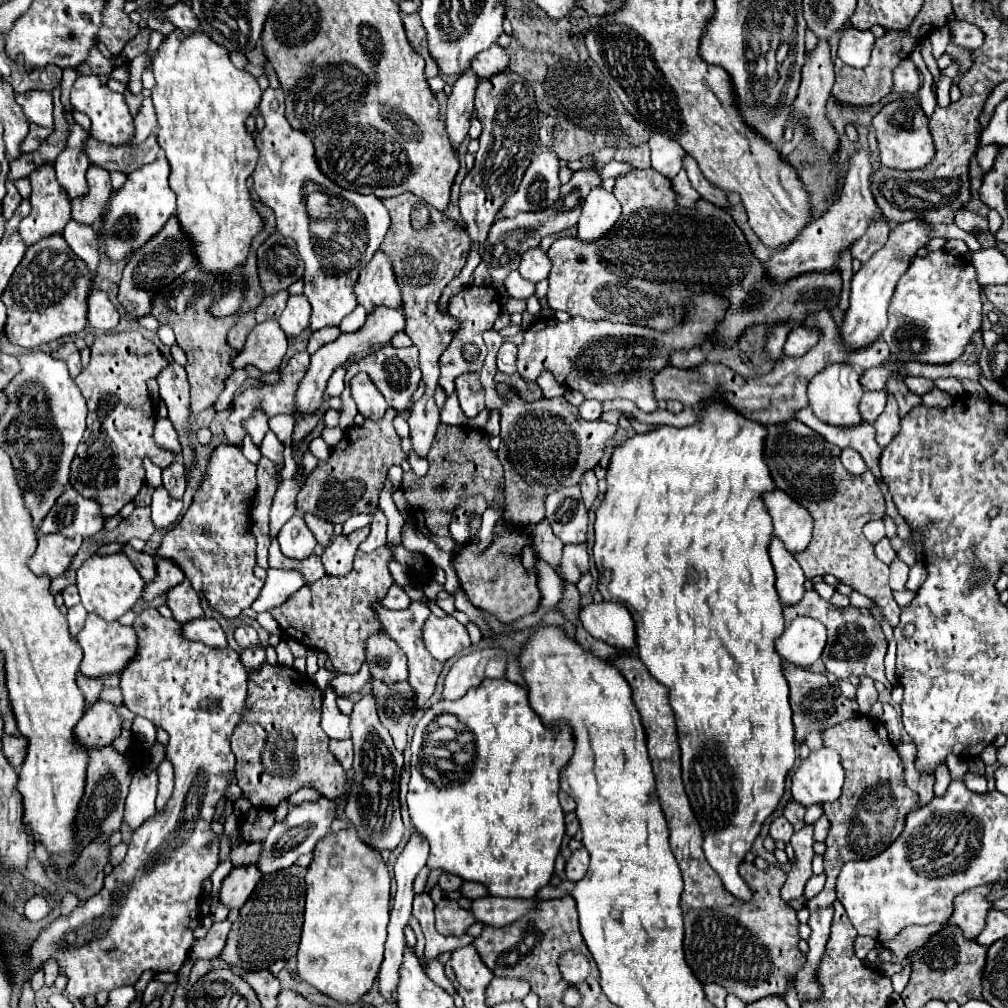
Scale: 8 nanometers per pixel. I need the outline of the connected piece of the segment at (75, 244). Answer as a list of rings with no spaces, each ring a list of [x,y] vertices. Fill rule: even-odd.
[[[71,219],[65,225],[65,229],[63,229],[61,235],[67,241],[67,245],[73,249],[73,253],[77,257],[81,257],[89,265],[91,273],[95,273],[97,263],[99,263],[99,245],[97,245],[97,233],[93,231],[93,227],[75,223]]]

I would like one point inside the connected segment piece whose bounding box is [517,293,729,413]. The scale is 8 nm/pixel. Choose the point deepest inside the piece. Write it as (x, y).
(604, 360)

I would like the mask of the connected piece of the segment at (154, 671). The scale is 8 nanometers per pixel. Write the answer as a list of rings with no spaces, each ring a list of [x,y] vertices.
[[[148,607],[137,615],[135,623],[133,623],[133,629],[137,633],[137,657],[129,661],[129,665],[121,671],[119,679],[121,679],[121,693],[123,693],[123,701],[125,701],[125,707],[131,709],[133,713],[141,715],[141,717],[147,717],[151,719],[157,727],[165,729],[169,733],[169,745],[167,745],[167,759],[173,763],[175,767],[175,791],[173,791],[173,797],[169,799],[167,807],[163,811],[159,811],[153,819],[149,819],[147,823],[143,823],[139,829],[133,831],[133,839],[129,843],[129,851],[127,851],[127,857],[123,859],[123,863],[119,863],[107,877],[105,877],[105,887],[93,895],[91,899],[87,899],[87,903],[81,907],[81,903],[69,913],[69,915],[59,915],[53,923],[49,923],[47,927],[41,929],[41,933],[37,935],[37,939],[31,941],[29,945],[29,959],[31,959],[31,967],[35,969],[41,969],[51,957],[57,961],[59,965],[59,973],[67,977],[67,987],[65,987],[65,995],[67,997],[73,997],[73,999],[79,999],[83,995],[95,995],[97,991],[105,989],[105,991],[111,991],[115,987],[123,987],[123,985],[133,985],[143,971],[151,969],[151,971],[179,971],[181,963],[187,959],[187,951],[191,949],[193,945],[193,929],[201,923],[201,911],[199,911],[199,903],[201,903],[201,881],[207,879],[219,865],[219,843],[215,841],[215,833],[209,829],[209,823],[213,819],[213,813],[215,813],[215,805],[219,799],[223,799],[223,793],[229,785],[229,775],[235,771],[235,755],[231,753],[229,749],[229,739],[231,739],[231,733],[235,729],[235,725],[239,723],[241,715],[243,715],[243,703],[245,703],[245,697],[247,697],[247,673],[239,661],[239,655],[229,649],[229,647],[223,647],[223,649],[215,649],[215,647],[207,647],[202,642],[191,643],[192,647],[186,647],[186,639],[181,633],[181,624],[175,621],[173,618],[164,618],[156,608]]]

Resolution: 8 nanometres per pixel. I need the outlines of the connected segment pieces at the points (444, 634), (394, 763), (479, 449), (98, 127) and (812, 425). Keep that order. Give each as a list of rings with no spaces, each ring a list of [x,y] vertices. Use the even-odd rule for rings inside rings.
[[[429,615],[429,619],[423,625],[423,641],[427,651],[441,661],[447,661],[463,649],[471,647],[467,627],[461,625],[453,615]]]
[[[367,693],[355,703],[351,713],[351,741],[355,747],[353,783],[345,795],[345,815],[357,829],[363,843],[375,851],[393,851],[403,837],[403,821],[399,807],[399,779],[403,769],[403,753],[399,753],[379,721],[375,699]]]
[[[439,425],[433,445],[427,455],[429,471],[425,477],[417,477],[413,471],[403,473],[401,491],[409,503],[409,513],[413,523],[417,523],[419,531],[431,539],[439,549],[451,553],[455,549],[455,541],[449,533],[449,523],[453,511],[461,501],[467,501],[475,495],[485,497],[487,507],[493,505],[495,495],[505,489],[503,467],[497,461],[497,453],[489,447],[489,435],[483,429],[473,427],[453,427]]]
[[[79,75],[73,89],[71,89],[71,103],[77,111],[85,113],[91,119],[91,131],[89,133],[93,139],[107,143],[107,145],[127,145],[135,137],[133,115],[129,113],[125,97],[121,93],[111,91],[107,85],[101,85],[99,77]]]
[[[805,407],[795,413],[795,419],[805,423],[809,429],[817,431],[823,435],[829,443],[843,447],[851,447],[861,453],[863,461],[867,463],[869,471],[875,475],[877,481],[883,481],[881,469],[879,469],[879,457],[881,457],[881,447],[875,441],[875,427],[869,423],[859,423],[853,427],[833,427],[821,419],[817,419],[811,411],[811,407]]]

